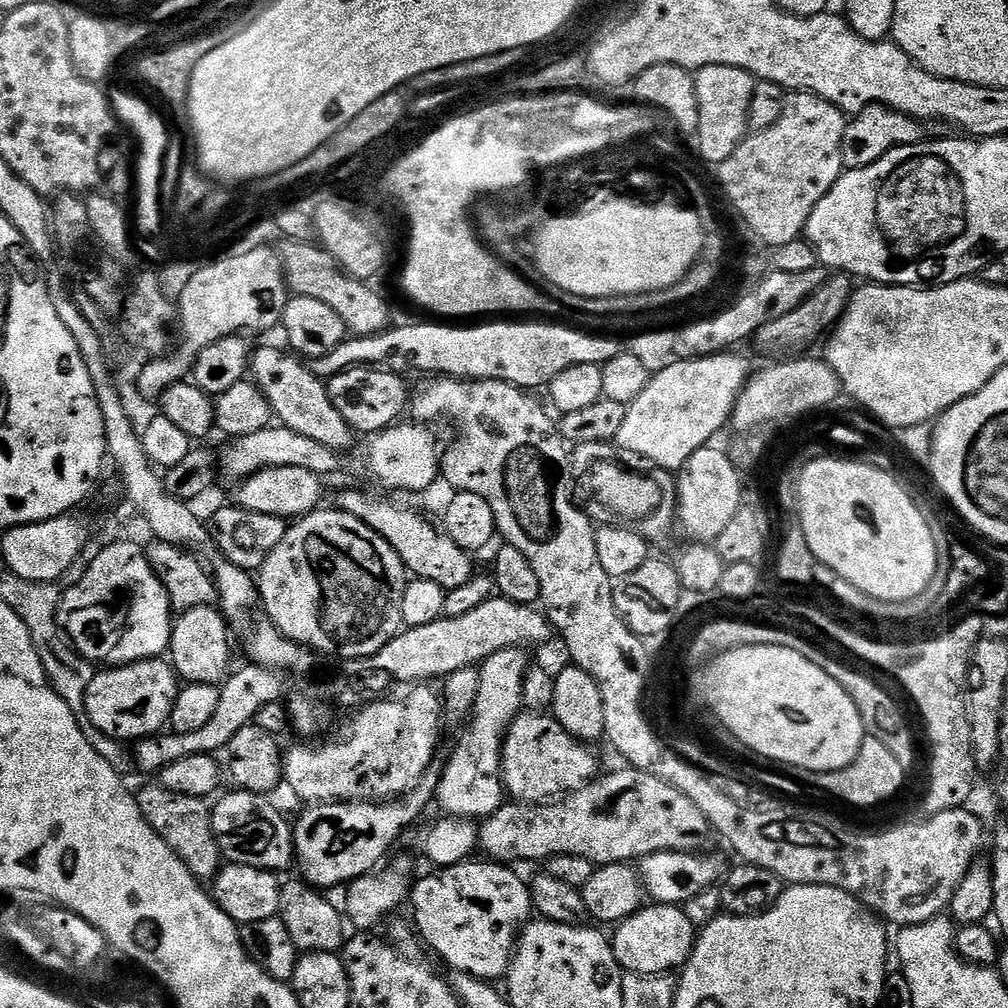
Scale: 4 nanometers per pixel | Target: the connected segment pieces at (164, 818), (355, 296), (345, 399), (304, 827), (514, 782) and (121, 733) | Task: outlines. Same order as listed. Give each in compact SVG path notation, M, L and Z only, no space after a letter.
M158 782L146 785L141 792L137 791L135 798L148 825L178 853L197 880L211 881L222 867L220 843L212 829L211 807L199 796L187 796L174 790L166 790Z
M285 239L284 245L278 248L280 263L284 265L284 278L288 282L288 291L292 296L305 296L306 298L318 298L318 302L326 302L326 306L333 308L338 314L338 318L342 318L345 329L353 337L378 335L389 327L388 321L388 304L375 292L371 287L371 283L356 280L353 276L349 276L343 268L340 267L339 260L335 260L328 253L327 248L317 246L315 243L307 244L306 242Z
M363 366L346 369L327 381L330 402L334 402L334 410L346 418L353 433L368 432L375 434L393 427L401 419L400 416L410 404L410 391L403 375L389 372L379 366Z
M429 770L424 773L418 783L412 788L409 788L407 792L404 793L402 800L403 802L365 802L363 800L325 800L323 802L312 802L307 805L308 808L304 813L301 814L297 820L294 820L294 827L292 829L292 841L296 847L296 859L294 861L295 867L298 869L300 867L299 875L303 877L307 883L311 884L313 888L317 890L329 890L328 888L336 888L339 884L342 886L348 886L352 881L359 879L360 876L365 876L371 873L373 869L377 867L385 859L384 855L391 850L396 844L396 839L403 834L404 828L408 828L424 811L428 808L428 803L433 803L434 797L436 795L436 787L440 785L440 772L436 770Z
M529 712L517 716L516 721L509 726L504 738L504 786L507 795L513 801L526 804L539 804L563 797L569 792L575 792L583 784L596 779L596 756L591 752L585 741L578 740L557 722L555 716L544 712Z
M167 659L134 661L120 667L105 667L86 690L86 714L98 726L100 736L135 742L163 733L169 727L176 696L180 693L176 669Z

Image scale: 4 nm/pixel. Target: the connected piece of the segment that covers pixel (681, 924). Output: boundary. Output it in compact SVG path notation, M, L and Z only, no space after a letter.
M655 902L641 907L630 918L619 921L614 931L616 933L611 933L610 939L614 958L621 969L625 973L648 977L659 977L683 969L698 939L697 925L692 924L683 907Z

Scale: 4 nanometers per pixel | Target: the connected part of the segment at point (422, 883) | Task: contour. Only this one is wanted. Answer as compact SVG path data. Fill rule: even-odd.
M476 858L469 859L463 864L455 864L449 868L442 868L439 870L432 870L429 876L424 876L415 881L414 887L410 893L410 905L412 904L412 916L414 921L414 928L420 931L420 936L449 964L449 969L452 972L465 972L479 980L487 980L489 982L496 982L496 979L507 977L508 969L512 966L512 957L516 951L518 937L522 929L533 919L534 909L532 906L532 889L527 879L523 880L518 873L515 872L515 867L506 864L497 864L495 862L483 862L479 864Z

